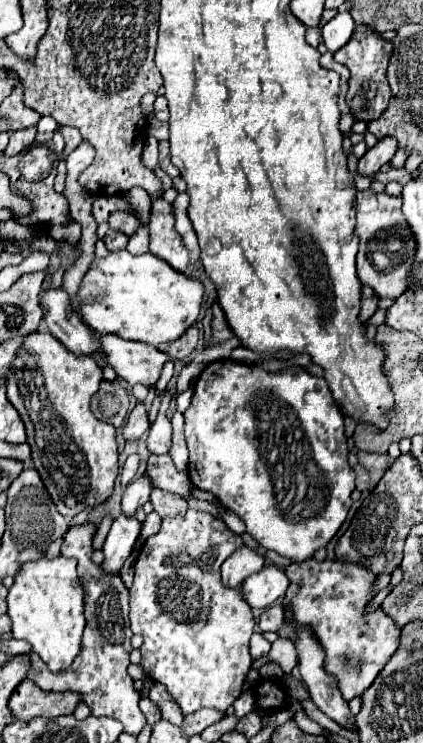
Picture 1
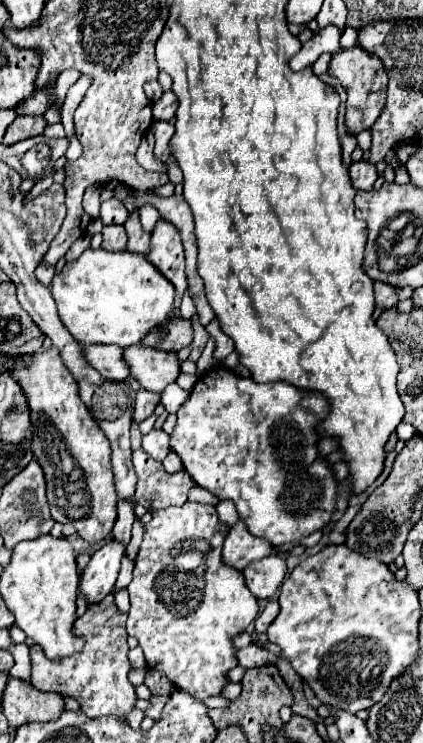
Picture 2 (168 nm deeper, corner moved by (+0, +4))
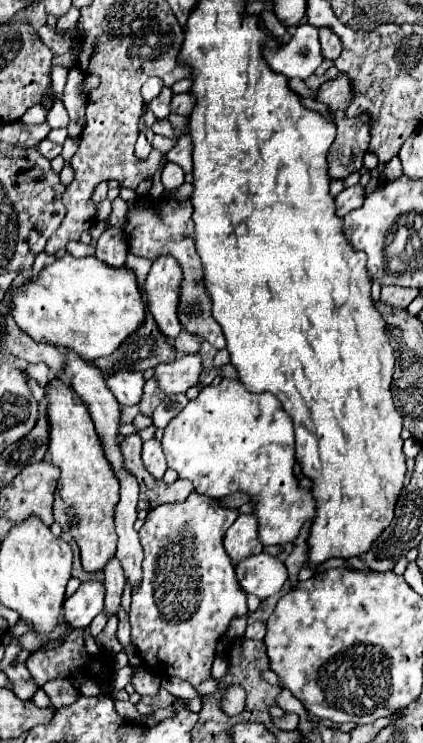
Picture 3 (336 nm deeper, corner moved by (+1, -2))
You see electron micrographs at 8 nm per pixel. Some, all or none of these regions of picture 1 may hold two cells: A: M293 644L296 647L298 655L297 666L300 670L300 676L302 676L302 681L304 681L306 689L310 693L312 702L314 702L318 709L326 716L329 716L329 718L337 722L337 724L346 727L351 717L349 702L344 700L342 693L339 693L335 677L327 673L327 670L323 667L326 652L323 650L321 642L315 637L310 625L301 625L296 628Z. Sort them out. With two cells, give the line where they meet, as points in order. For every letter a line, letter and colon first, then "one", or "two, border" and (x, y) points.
A: one

